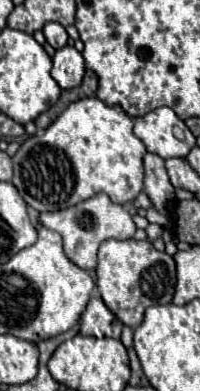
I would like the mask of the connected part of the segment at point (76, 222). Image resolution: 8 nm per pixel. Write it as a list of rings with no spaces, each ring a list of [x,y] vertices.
[[[97,193],[95,197],[81,201],[75,207],[61,211],[47,211],[39,215],[39,223],[51,231],[57,231],[63,237],[65,255],[79,265],[81,269],[95,269],[97,265],[97,249],[105,239],[131,239],[137,231],[131,215],[123,205],[111,203],[105,193]]]

